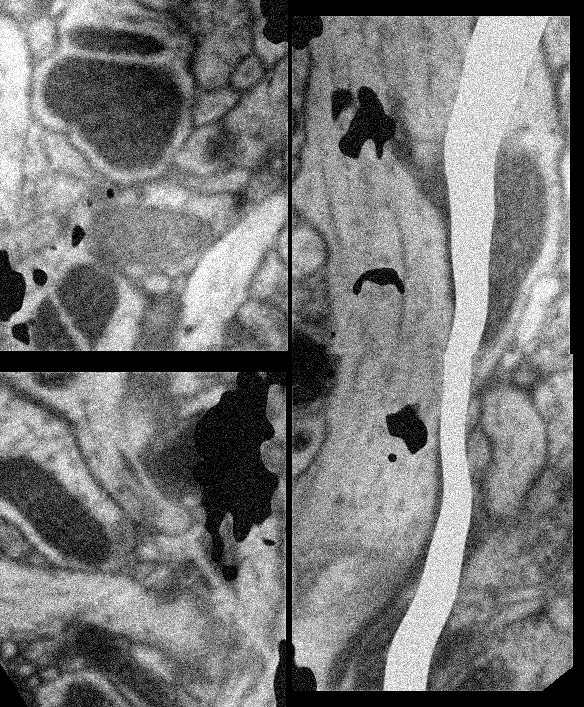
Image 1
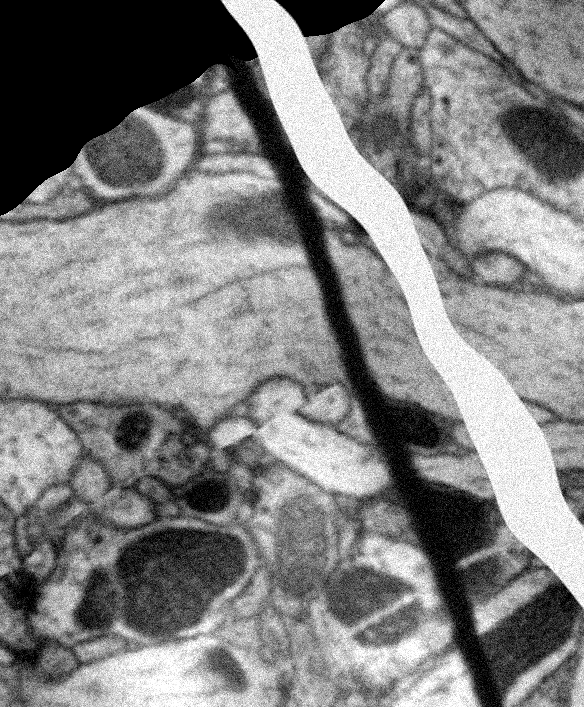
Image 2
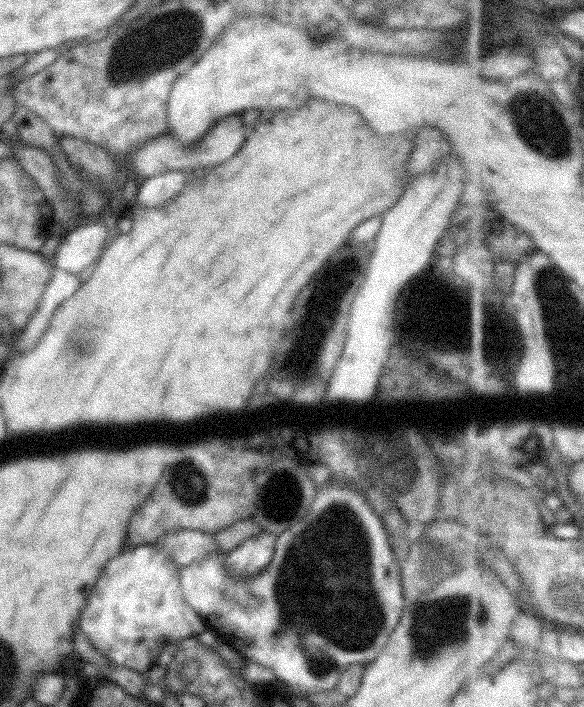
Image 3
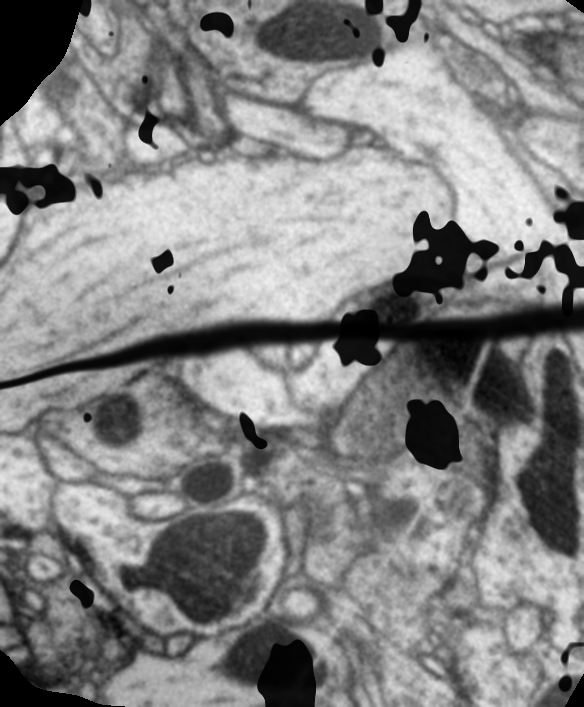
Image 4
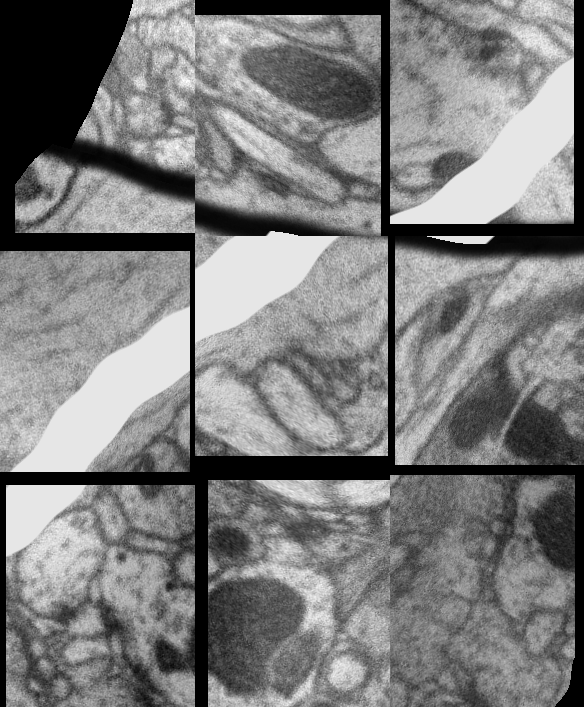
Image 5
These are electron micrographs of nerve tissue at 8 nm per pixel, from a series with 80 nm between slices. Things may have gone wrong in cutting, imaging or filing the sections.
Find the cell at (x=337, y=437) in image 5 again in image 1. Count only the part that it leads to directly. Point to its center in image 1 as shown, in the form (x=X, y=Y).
(x=298, y=251)

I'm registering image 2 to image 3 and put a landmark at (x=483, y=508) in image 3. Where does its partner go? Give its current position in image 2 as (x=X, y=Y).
(x=310, y=665)

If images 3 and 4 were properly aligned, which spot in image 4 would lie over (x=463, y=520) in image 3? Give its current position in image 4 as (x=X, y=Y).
(x=350, y=595)

